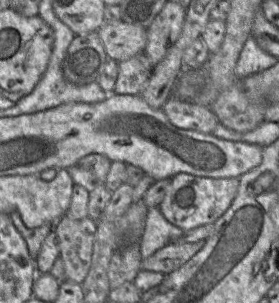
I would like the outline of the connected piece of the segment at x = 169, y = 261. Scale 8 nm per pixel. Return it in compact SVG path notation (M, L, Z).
M206 240L193 243L170 242L151 256L144 258L141 270L161 272L167 275L184 265L204 247L205 243Z

